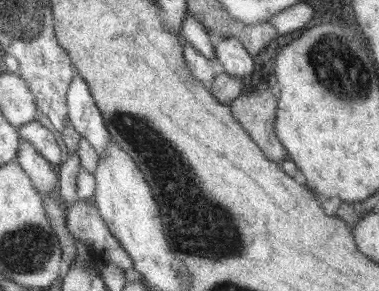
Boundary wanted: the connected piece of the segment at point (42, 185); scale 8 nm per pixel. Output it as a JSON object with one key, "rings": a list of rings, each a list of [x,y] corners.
{"rings":[[[21,137],[21,151],[19,151],[19,163],[25,169],[25,173],[33,179],[33,185],[41,195],[49,195],[55,185],[59,183],[59,171],[55,165],[51,165],[35,145],[31,145],[27,139]]]}

